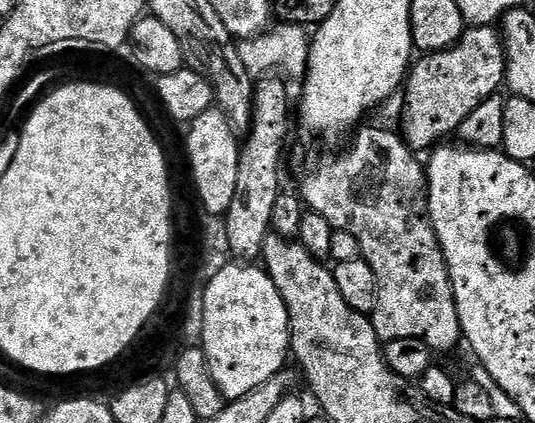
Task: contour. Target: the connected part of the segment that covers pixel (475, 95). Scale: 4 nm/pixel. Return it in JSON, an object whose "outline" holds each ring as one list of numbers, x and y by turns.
{"outline":[[471,26,464,31,458,44,440,52,428,52,420,55,412,63,402,91,403,114,401,117,401,135,403,140,416,153,423,154,434,149,447,135,458,133,461,122,481,106,483,100,496,95,504,87,507,75,507,54,503,49,500,29,495,26]]}

